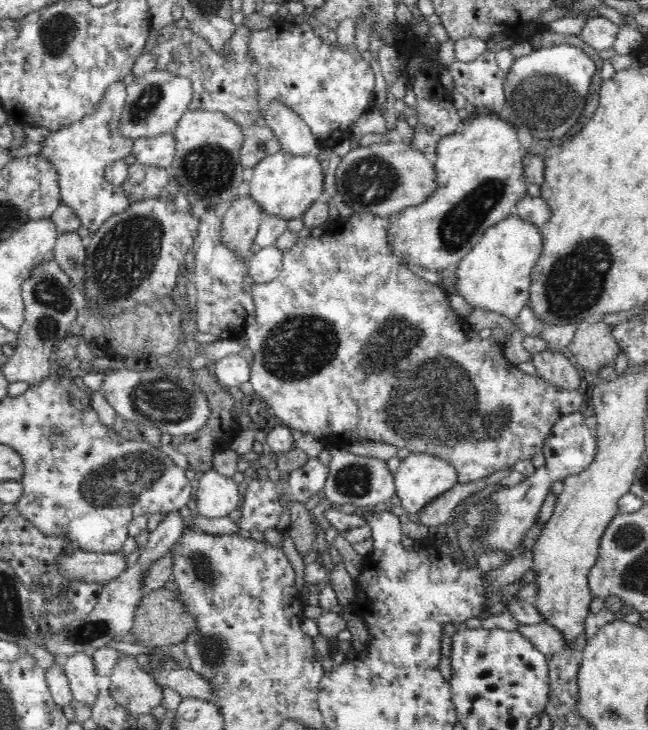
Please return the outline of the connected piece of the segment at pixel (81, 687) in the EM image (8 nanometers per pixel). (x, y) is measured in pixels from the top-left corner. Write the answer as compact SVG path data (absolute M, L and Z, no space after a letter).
M82 652L68 656L61 661L66 677L70 681L73 699L92 708L98 700L100 686L99 678L95 673L93 657Z

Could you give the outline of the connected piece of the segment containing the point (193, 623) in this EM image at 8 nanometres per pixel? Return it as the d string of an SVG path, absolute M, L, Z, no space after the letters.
M162 587L148 592L136 609L136 619L131 633L142 639L142 646L158 647L178 644L178 642L183 644L188 635L199 630L199 620L188 609L188 603L184 599L180 599L178 590L168 590L168 588Z

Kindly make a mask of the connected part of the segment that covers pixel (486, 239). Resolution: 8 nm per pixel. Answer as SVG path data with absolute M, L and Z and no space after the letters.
M508 215L506 218L500 219L500 222L497 222L494 226L488 228L478 241L478 244L459 262L455 274L456 283L454 288L473 308L493 311L516 322L518 314L522 312L524 306L528 305L531 294L530 289L533 284L532 270L534 270L534 266L536 266L536 262L538 262L538 258L542 254L543 246L542 230L536 224L518 216Z

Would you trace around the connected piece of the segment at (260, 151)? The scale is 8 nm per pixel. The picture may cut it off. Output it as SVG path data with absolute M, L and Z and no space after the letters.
M268 125L253 126L245 131L246 143L240 150L240 162L244 168L254 169L260 160L282 151L280 140Z

